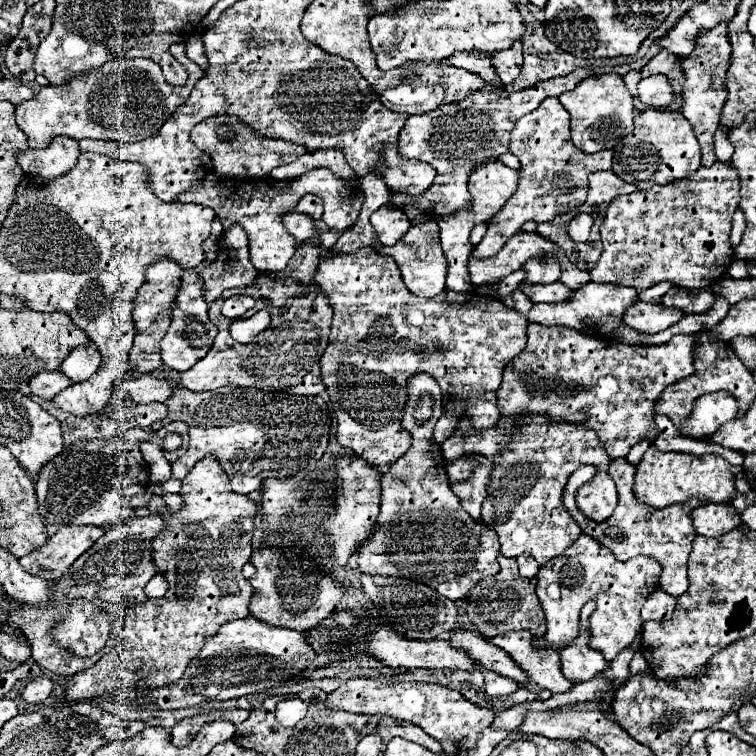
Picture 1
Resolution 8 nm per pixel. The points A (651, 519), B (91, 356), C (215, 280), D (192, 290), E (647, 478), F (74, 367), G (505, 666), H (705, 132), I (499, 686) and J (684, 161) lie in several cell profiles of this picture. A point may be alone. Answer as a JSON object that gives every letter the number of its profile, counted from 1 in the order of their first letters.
{"A":1,"B":2,"C":3,"D":4,"E":5,"F":2,"G":6,"H":7,"I":8,"J":9}

